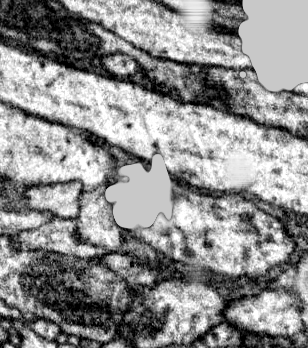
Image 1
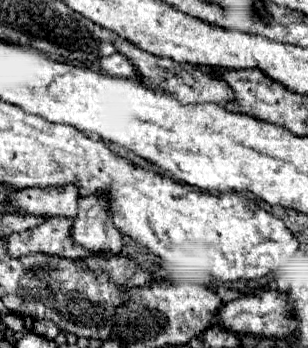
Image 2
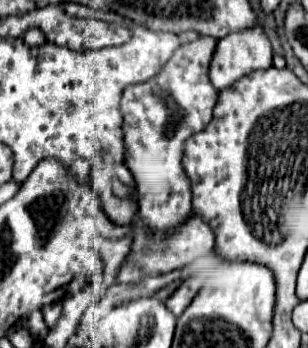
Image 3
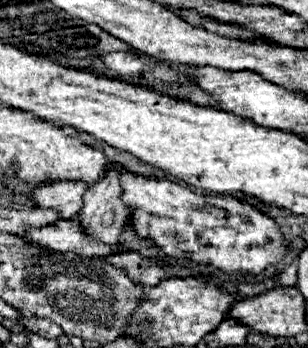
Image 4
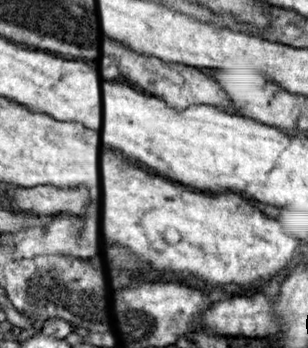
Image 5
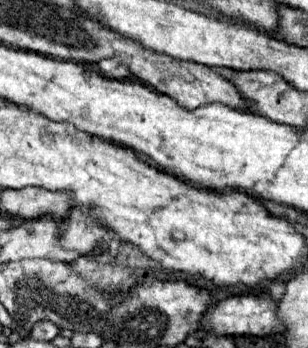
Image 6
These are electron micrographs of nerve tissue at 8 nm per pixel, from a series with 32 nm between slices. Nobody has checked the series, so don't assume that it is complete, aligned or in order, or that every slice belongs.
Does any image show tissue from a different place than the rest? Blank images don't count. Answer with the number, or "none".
3

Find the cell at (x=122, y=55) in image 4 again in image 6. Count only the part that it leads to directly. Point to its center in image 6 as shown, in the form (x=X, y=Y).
(x=111, y=69)

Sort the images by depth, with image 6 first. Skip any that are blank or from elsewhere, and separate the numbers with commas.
6, 5, 2, 1, 4

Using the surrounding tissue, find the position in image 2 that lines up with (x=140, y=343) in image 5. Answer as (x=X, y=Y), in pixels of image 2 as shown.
(x=155, y=341)

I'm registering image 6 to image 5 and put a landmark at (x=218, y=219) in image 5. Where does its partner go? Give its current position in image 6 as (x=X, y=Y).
(x=222, y=218)

